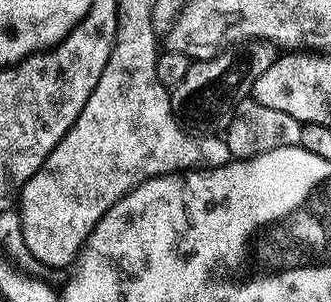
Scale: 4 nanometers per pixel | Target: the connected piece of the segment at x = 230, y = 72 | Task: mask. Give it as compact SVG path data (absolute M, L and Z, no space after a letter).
M253 39L221 49L209 59L189 62L186 77L182 77L178 86L170 91L173 111L189 128L204 133L223 132L235 117L238 104L251 96L254 81L258 81L258 77L270 69L277 54L276 43L267 39Z

